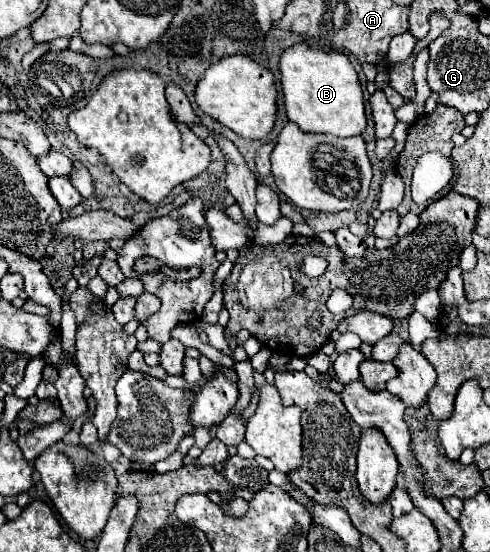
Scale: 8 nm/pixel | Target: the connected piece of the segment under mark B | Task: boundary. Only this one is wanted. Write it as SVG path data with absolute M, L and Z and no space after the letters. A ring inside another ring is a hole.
M302 42L294 44L280 56L280 84L288 120L294 120L304 132L330 132L346 138L366 128L360 80L344 52L324 52Z

